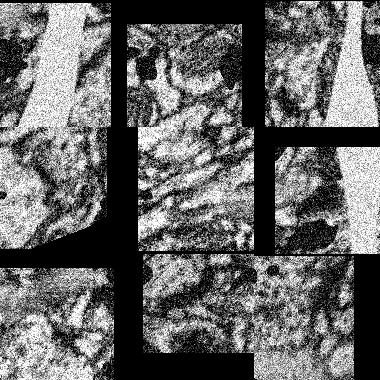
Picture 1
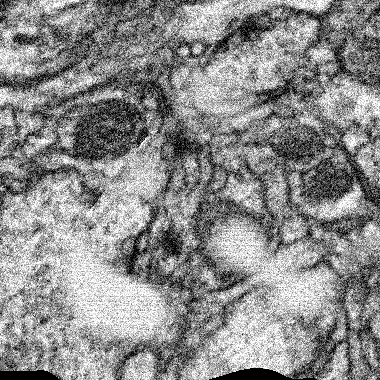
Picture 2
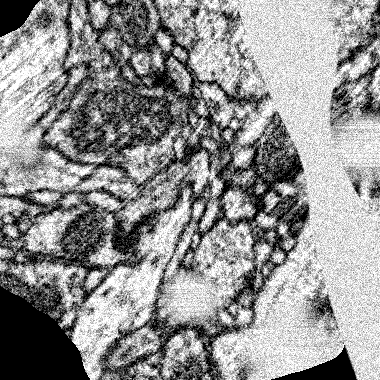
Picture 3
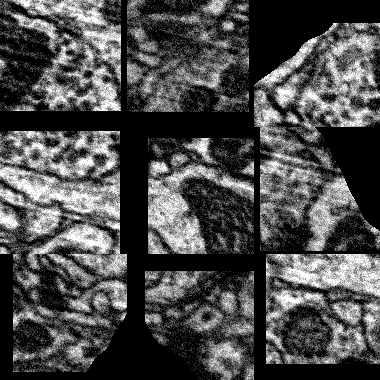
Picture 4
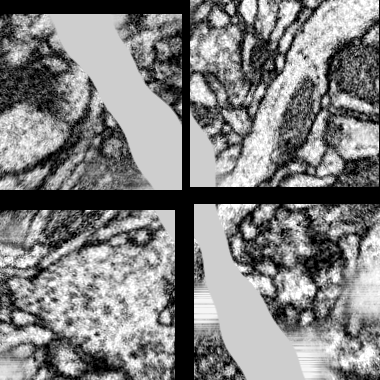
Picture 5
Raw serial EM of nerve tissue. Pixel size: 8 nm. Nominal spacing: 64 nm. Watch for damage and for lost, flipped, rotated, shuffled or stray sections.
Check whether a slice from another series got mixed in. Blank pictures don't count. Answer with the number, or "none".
4

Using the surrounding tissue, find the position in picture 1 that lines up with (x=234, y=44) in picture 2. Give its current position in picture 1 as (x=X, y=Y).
(x=319, y=205)

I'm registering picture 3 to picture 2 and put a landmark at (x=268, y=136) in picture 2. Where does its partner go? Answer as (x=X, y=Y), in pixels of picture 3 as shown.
(x=171, y=216)

